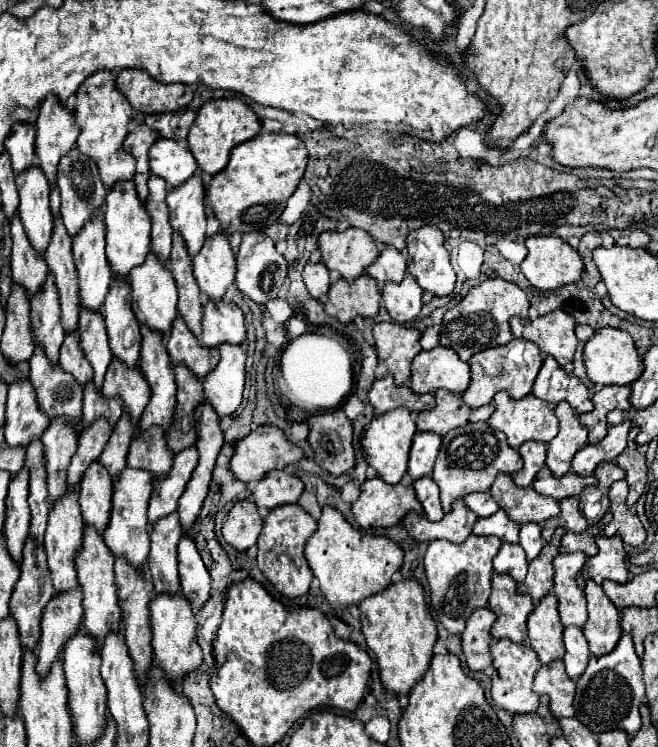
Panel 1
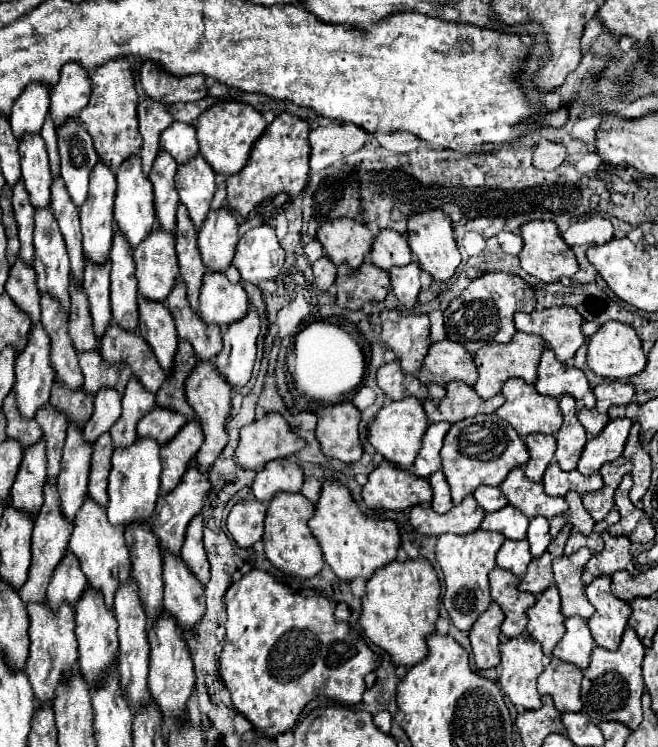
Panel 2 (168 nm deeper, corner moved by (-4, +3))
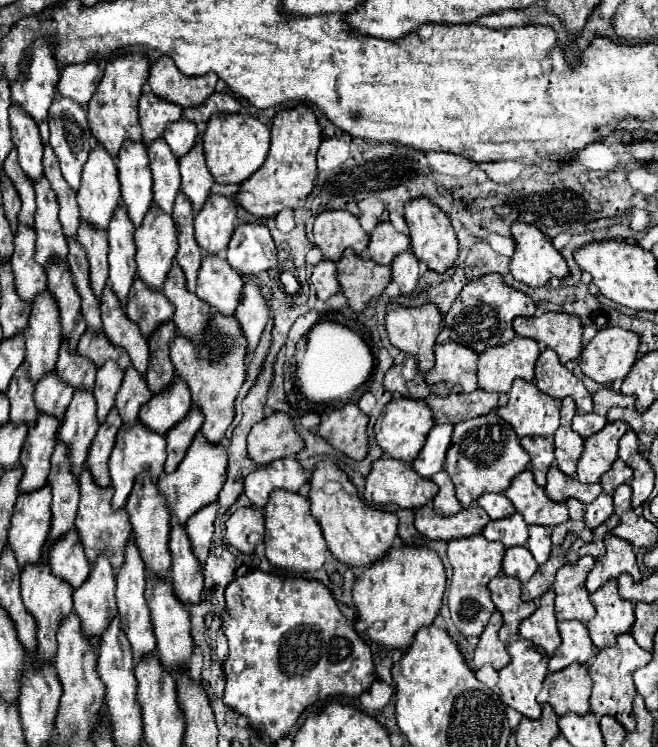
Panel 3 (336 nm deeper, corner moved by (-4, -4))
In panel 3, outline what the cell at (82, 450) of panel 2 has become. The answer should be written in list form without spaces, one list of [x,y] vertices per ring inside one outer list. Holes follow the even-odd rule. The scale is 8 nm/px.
[[[74,392],[74,398],[70,406],[66,408],[66,420],[62,422],[60,428],[60,440],[66,442],[70,450],[70,460],[72,460],[72,472],[80,474],[88,448],[96,436],[98,430],[98,418],[96,418],[96,400],[92,392]]]

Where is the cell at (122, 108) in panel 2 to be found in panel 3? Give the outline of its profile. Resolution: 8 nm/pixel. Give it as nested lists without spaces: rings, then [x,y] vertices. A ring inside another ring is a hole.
[[[130,52],[124,56],[114,56],[106,62],[104,78],[100,80],[94,96],[88,102],[88,122],[94,138],[104,144],[104,148],[116,156],[122,148],[126,138],[134,138],[136,142],[142,140],[142,126],[138,122],[138,98],[142,94],[142,86],[146,84],[150,74],[150,60],[146,54]],[[134,126],[134,134],[128,130]]]

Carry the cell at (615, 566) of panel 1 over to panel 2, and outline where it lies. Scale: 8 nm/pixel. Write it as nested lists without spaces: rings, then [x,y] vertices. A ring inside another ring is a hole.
[[[608,531],[604,533],[604,549],[600,553],[594,553],[592,559],[584,565],[582,581],[588,585],[592,577],[612,575],[614,571],[634,571],[632,567],[632,555],[630,555],[630,541],[628,537],[612,537]]]

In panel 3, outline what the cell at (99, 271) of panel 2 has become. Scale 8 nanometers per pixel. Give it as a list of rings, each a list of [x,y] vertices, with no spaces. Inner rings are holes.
[[[80,224],[76,238],[86,248],[90,262],[90,284],[96,296],[102,294],[102,288],[108,280],[108,238],[106,232],[94,232],[94,228],[86,228]]]

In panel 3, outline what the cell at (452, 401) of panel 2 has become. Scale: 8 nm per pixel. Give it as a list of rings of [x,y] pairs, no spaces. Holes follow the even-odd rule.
[[[454,386],[450,396],[428,396],[426,404],[432,408],[436,424],[458,424],[482,414],[488,414],[496,410],[498,406],[504,406],[508,400],[506,394],[496,394],[496,392],[486,392],[486,390],[474,390],[470,394],[462,392],[462,388]]]

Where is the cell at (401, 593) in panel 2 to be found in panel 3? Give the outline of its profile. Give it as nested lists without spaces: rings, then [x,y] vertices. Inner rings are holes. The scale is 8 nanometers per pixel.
[[[424,546],[390,548],[384,558],[370,564],[354,582],[354,604],[368,624],[368,636],[386,646],[406,650],[418,628],[432,624],[446,590],[446,572],[438,554]]]

